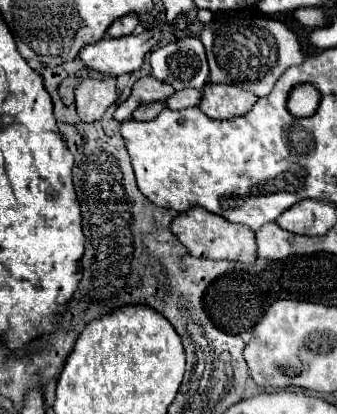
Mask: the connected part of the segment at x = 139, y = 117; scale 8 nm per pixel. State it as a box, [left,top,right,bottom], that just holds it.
[132,103,164,121]

